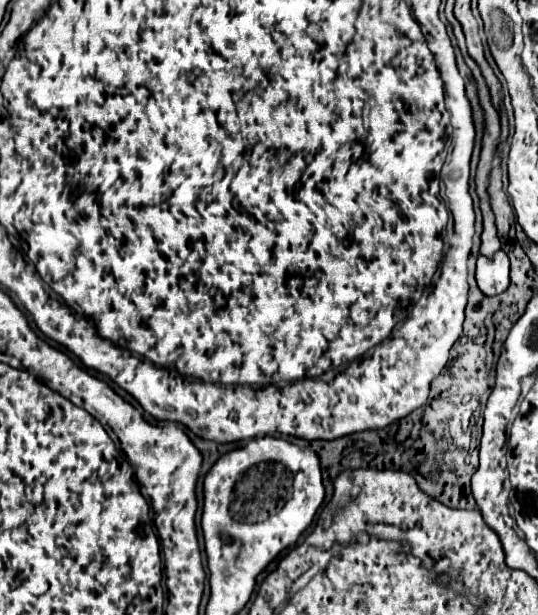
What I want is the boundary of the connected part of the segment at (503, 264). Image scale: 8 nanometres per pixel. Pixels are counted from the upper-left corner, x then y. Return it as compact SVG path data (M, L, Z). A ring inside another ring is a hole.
M498 251L494 257L478 257L476 281L484 295L492 297L504 293L510 285L510 261L504 251Z

